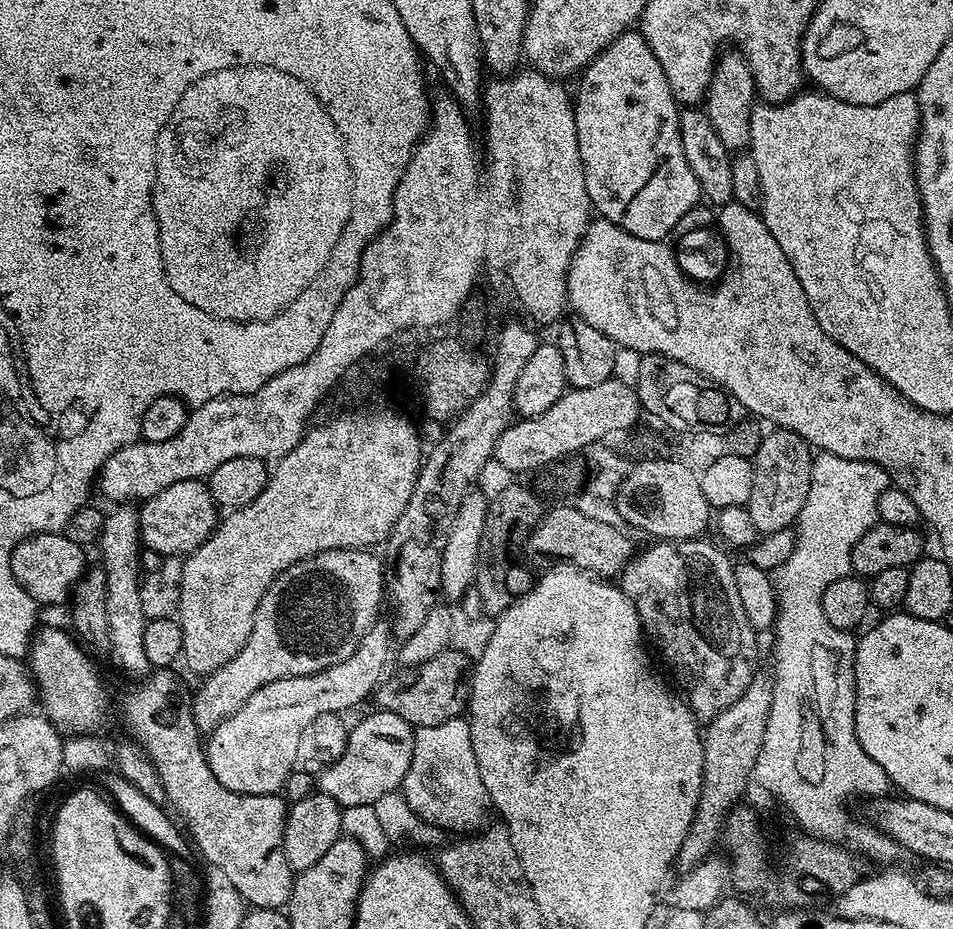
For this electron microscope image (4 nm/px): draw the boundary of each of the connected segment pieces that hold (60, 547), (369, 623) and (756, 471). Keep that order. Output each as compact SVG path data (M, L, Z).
M40 532L23 540L12 552L10 566L14 578L36 600L37 605L60 604L73 595L73 589L86 573L85 549L78 547L70 538L58 532Z
M335 548L319 552L306 560L299 560L290 566L262 594L262 602L258 602L258 610L254 614L254 626L250 630L250 638L246 638L246 646L226 666L207 673L203 677L204 685L200 693L192 696L192 713L196 729L202 734L210 734L230 714L234 714L257 692L275 680L287 676L305 676L326 670L354 654L358 650L358 642L377 623L380 612L380 599L386 596L386 568L371 551L362 548Z
M776 428L765 435L756 455L751 457L754 486L750 486L750 498L746 505L750 518L754 518L757 533L777 532L795 525L806 502L806 494L810 494L813 459L813 449L798 434Z

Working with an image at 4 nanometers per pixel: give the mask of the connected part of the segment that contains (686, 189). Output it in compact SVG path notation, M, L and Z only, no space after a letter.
M629 30L596 55L579 80L574 107L588 201L603 219L634 234L634 238L667 241L667 236L671 237L676 231L678 218L701 203L702 197L698 178L694 178L682 150L678 101L670 90L670 82L666 82L662 66L658 66L658 58L654 58L654 50L650 50L639 31Z

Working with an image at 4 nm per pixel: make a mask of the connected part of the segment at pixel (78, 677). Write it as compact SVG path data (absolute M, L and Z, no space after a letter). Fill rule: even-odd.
M44 628L33 635L26 663L38 689L39 703L44 703L43 715L64 734L95 733L104 720L108 692L96 664L76 645L77 637L60 628Z

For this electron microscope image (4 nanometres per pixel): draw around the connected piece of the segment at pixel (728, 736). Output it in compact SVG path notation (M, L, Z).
M757 674L750 686L746 686L742 698L738 698L734 706L726 706L726 710L722 710L722 714L707 725L703 733L704 785L696 807L696 817L680 848L678 868L680 864L681 873L694 870L717 851L715 848L721 843L726 818L733 815L734 809L741 803L740 795L748 788L748 780L750 784L753 779L758 754L764 745L771 701L772 680L767 675Z

